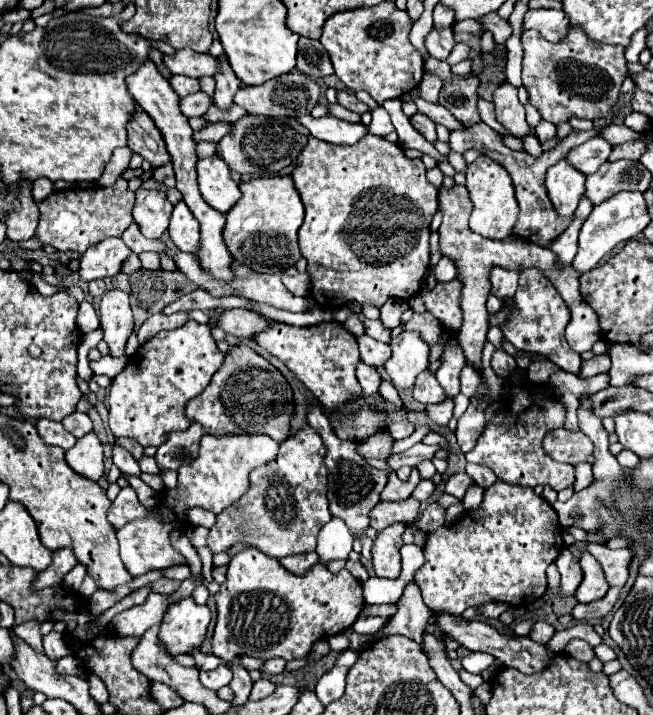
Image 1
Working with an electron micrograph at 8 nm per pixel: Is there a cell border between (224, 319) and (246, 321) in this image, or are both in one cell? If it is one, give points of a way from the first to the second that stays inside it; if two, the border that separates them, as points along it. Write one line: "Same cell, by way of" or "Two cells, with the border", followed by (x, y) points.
Same cell, by way of (235, 318)

